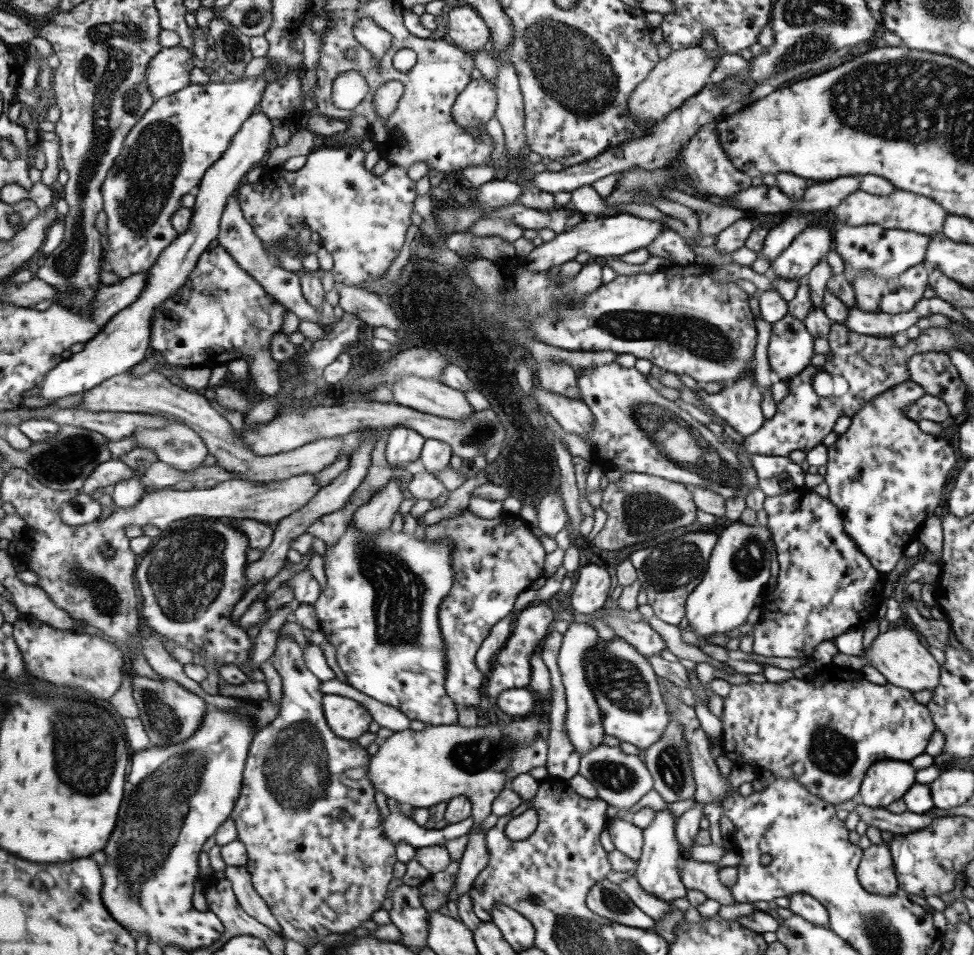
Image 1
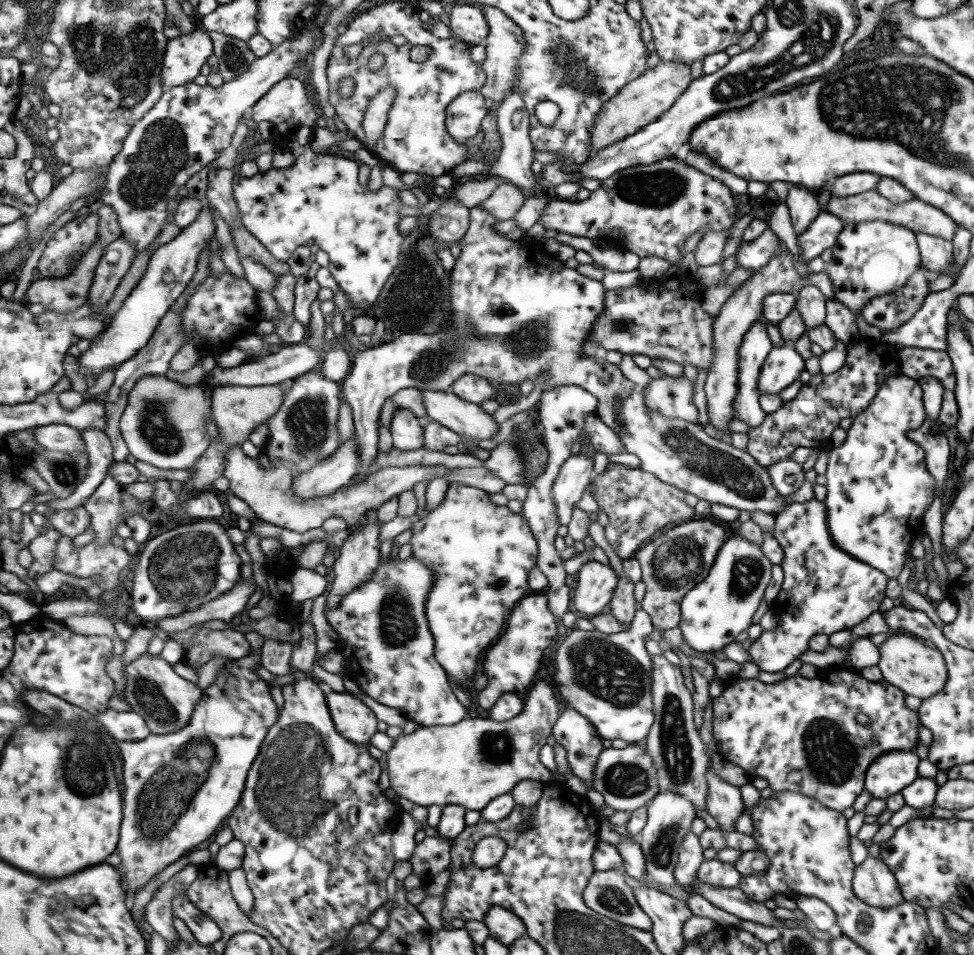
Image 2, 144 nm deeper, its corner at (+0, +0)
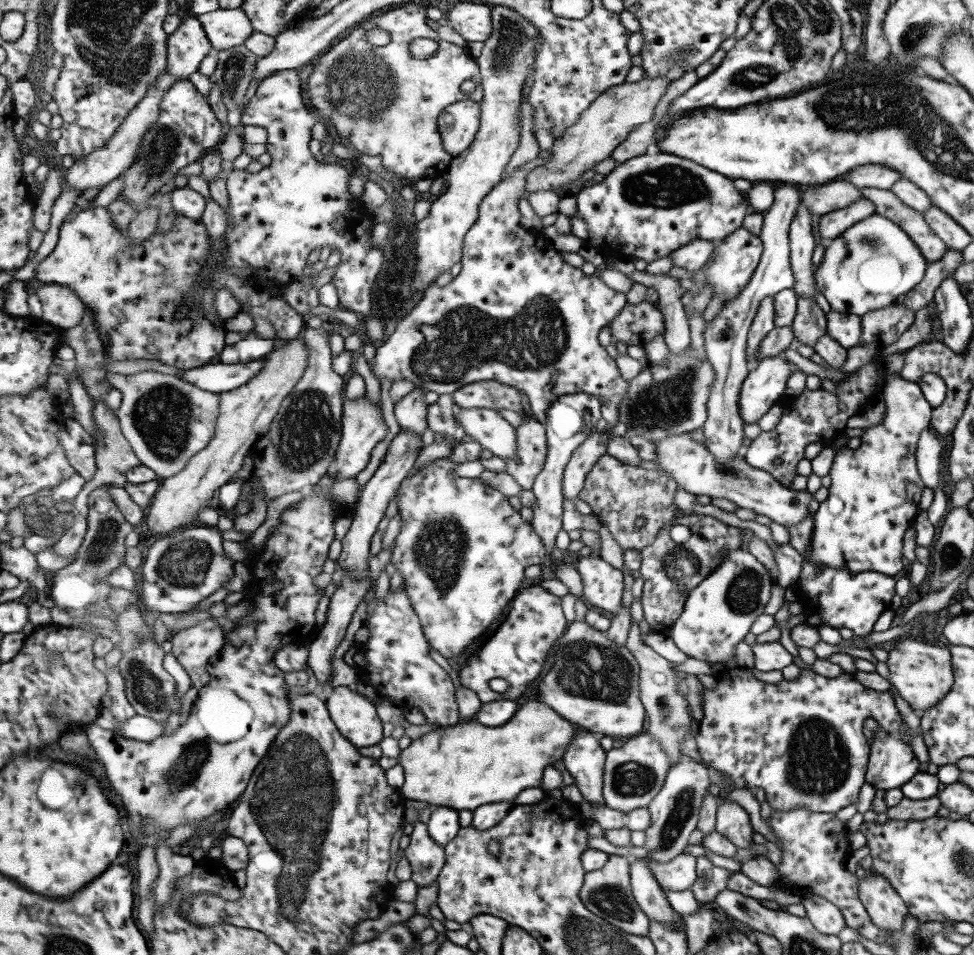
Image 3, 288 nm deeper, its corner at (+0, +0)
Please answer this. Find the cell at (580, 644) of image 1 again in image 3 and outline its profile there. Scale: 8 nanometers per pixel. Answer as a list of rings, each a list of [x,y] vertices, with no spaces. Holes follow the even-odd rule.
[[[583,728],[575,730],[575,738],[563,754],[563,764],[569,776],[573,778],[573,786],[577,786],[583,802],[603,804],[603,766],[605,766],[605,750],[599,746],[599,736],[589,734]]]

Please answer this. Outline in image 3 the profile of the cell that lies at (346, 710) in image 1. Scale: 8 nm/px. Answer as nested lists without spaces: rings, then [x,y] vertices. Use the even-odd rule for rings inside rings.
[[[339,686],[329,696],[327,704],[335,724],[355,748],[379,746],[385,740],[375,702],[369,702],[347,686]]]

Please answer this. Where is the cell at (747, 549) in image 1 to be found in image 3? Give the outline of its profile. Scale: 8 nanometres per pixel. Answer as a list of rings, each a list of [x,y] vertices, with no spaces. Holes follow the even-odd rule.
[[[735,550],[717,566],[715,572],[689,592],[681,616],[671,626],[669,636],[673,644],[689,658],[723,666],[727,660],[735,658],[737,644],[743,642],[745,634],[751,632],[751,624],[763,614],[771,586],[773,580],[769,578],[767,568],[745,550]]]

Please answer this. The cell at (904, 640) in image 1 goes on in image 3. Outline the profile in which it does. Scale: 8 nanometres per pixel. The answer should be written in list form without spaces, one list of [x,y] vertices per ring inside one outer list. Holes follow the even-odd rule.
[[[897,640],[887,646],[887,668],[889,668],[889,682],[897,690],[897,694],[911,706],[913,712],[923,714],[923,710],[933,708],[941,702],[943,696],[953,688],[953,664],[951,652],[941,644],[923,644],[915,640]]]

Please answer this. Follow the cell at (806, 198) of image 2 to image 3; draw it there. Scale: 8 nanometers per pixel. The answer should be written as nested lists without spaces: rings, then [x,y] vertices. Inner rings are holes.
[[[799,202],[799,208],[789,226],[789,246],[791,246],[789,264],[791,264],[793,280],[795,280],[791,294],[797,300],[809,298],[811,302],[815,302],[811,258],[813,258],[813,250],[815,250],[817,242],[811,234],[811,218],[813,218],[813,214],[807,210],[807,206],[803,202]]]

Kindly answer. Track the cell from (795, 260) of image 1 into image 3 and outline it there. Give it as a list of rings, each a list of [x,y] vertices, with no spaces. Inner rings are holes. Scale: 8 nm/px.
[[[861,198],[853,204],[849,204],[847,208],[823,214],[819,220],[819,236],[821,240],[833,240],[835,236],[839,236],[841,232],[845,232],[847,228],[851,228],[855,222],[871,216],[875,212],[875,204],[867,198]]]

